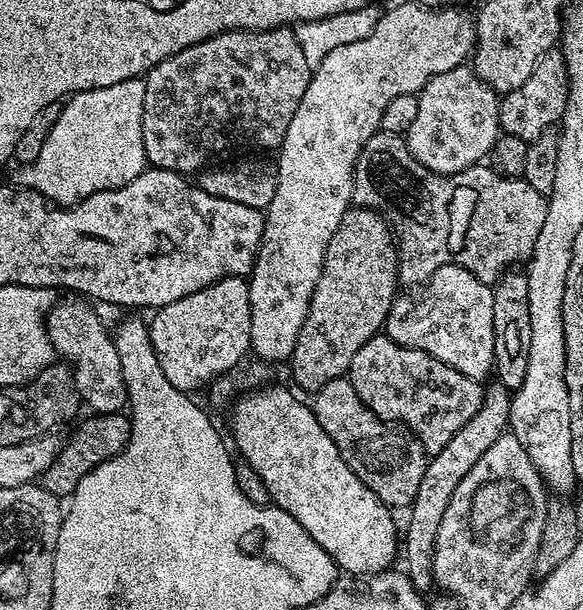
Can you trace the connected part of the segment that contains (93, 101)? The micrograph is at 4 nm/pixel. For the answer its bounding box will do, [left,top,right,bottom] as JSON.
[16,78,147,206]

